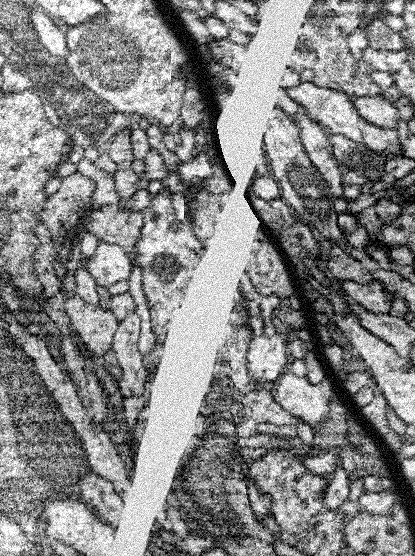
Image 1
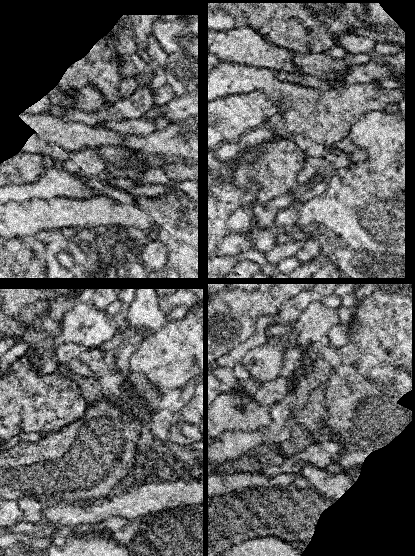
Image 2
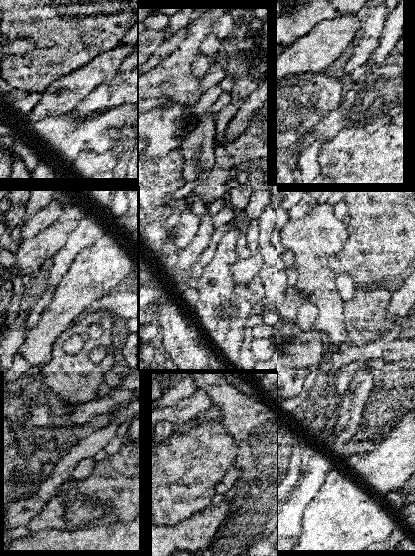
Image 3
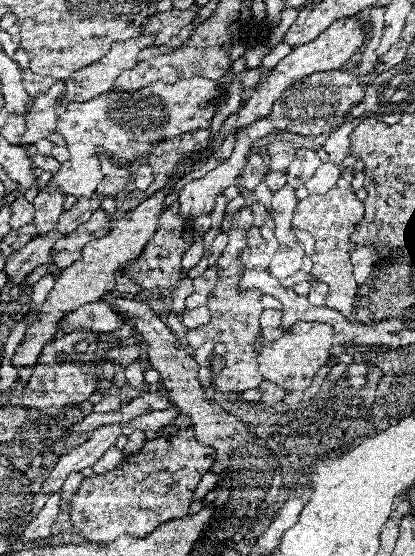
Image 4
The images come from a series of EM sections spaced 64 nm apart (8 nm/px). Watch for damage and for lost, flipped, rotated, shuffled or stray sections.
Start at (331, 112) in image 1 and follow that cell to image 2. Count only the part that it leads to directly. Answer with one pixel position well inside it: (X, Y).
(243, 46)

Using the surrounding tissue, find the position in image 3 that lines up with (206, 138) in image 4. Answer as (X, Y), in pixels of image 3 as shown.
(179, 164)

